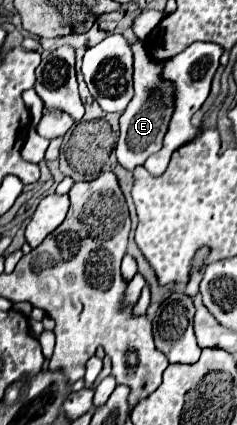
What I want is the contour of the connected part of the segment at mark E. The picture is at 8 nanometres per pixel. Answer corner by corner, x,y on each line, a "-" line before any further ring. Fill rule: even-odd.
142,42
132,44
132,54
134,54
134,98
120,116
120,138
116,142
116,156
118,162
126,170
134,170
136,166
142,166
148,156
156,154
162,148
162,138
168,130
168,122
172,116
172,84
164,82
160,78
162,64
152,60
150,54
146,52

